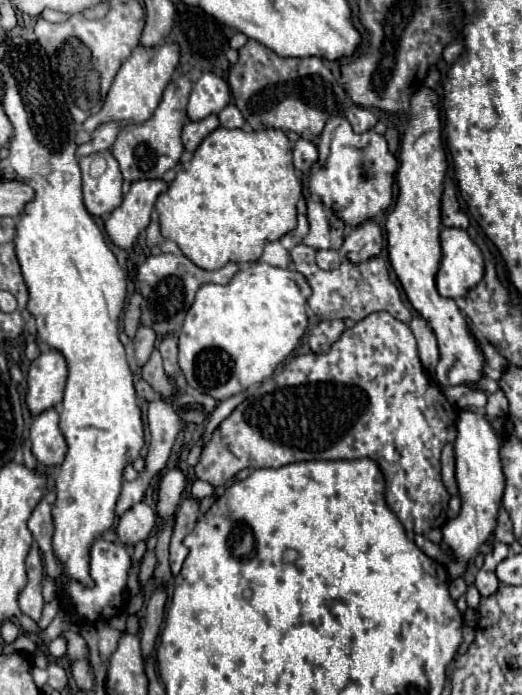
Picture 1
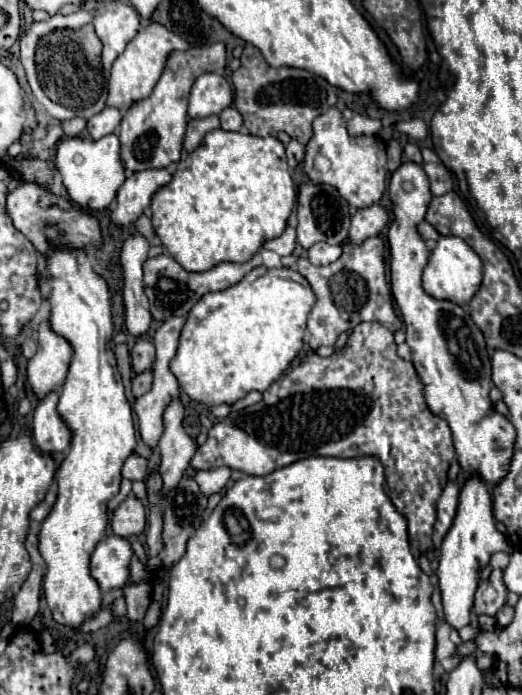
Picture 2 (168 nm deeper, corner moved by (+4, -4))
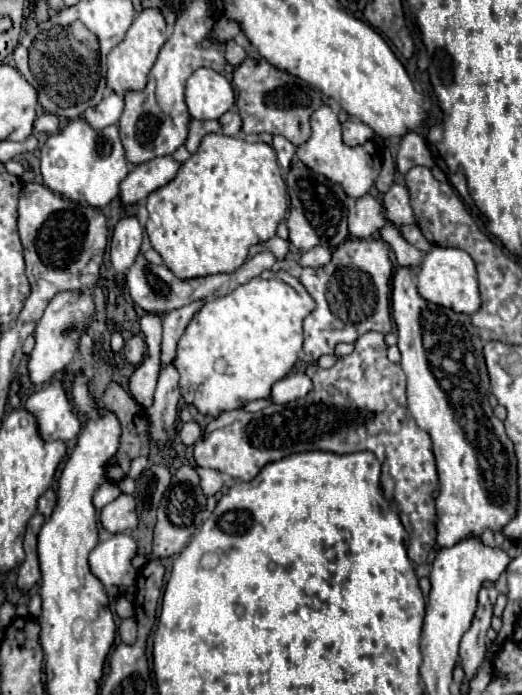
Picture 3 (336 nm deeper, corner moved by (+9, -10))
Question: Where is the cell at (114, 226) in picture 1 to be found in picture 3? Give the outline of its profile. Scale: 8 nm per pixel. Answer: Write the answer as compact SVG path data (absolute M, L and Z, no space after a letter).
M162 156L162 158L158 158L158 160L148 160L146 164L138 164L138 166L126 176L126 180L120 184L120 200L122 200L122 204L124 204L124 206L136 204L136 202L144 200L150 192L166 186L166 184L176 176L178 168L180 168L180 166L174 162L172 156Z

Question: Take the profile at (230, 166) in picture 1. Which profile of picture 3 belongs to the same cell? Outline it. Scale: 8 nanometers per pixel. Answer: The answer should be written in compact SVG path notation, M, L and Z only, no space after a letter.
M206 134L198 152L178 170L176 178L148 196L146 232L154 250L178 278L198 278L220 272L234 272L246 262L248 248L276 236L276 226L285 219L289 206L276 152L264 142L246 142L224 134Z

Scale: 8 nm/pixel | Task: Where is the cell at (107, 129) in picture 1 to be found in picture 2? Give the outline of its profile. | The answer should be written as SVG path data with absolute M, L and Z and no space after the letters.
M105 106L99 114L95 114L87 120L87 134L93 140L99 140L99 138L115 132L119 122L121 122L121 110L113 108L113 106Z

